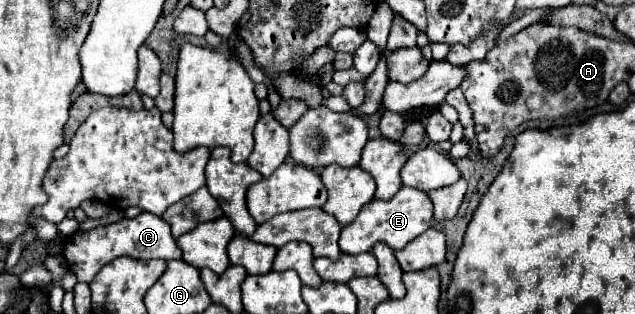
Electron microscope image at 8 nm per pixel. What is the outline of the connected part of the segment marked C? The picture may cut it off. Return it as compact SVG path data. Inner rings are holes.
M141 213L135 219L121 219L111 225L99 225L81 235L71 235L63 255L67 267L77 275L77 279L91 283L99 269L117 257L129 255L133 259L181 259L181 249L177 247L169 225L161 217L153 213Z

